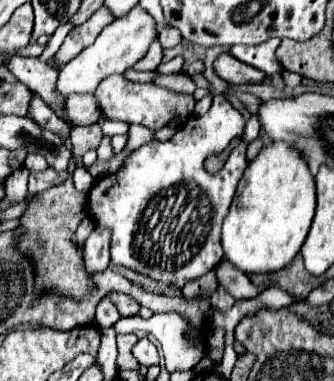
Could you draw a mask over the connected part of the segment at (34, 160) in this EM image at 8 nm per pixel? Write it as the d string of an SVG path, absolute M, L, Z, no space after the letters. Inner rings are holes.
M29 153L24 161L24 167L29 171L43 171L46 170L49 165L45 157L37 153Z

